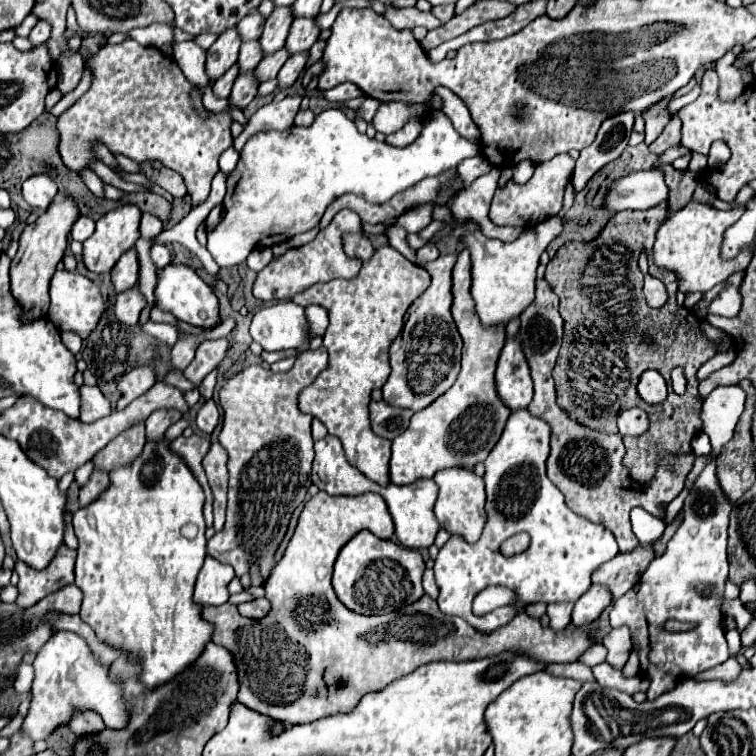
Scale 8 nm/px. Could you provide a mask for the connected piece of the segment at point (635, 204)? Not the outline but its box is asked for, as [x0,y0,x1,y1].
[606,169,670,211]

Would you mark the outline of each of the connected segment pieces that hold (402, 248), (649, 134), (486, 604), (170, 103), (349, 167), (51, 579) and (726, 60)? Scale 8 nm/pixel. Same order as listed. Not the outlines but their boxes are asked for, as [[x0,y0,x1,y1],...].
[[388,225,416,263],[642,97,672,145],[474,587,514,615],[56,39,232,207],[206,109,480,267],[14,545,76,609],[714,51,744,101]]

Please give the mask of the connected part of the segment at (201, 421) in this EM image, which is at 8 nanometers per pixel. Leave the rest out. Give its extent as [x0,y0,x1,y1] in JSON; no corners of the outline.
[196,399,218,433]

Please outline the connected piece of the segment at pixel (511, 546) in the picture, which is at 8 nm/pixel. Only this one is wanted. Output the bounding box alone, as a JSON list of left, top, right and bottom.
[502,533,530,555]

